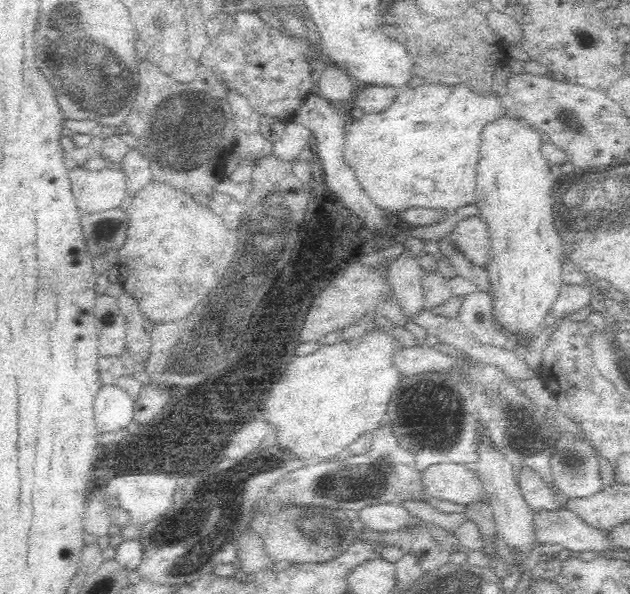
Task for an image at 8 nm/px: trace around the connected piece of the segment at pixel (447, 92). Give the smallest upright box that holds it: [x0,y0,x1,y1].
[342,85,504,216]

